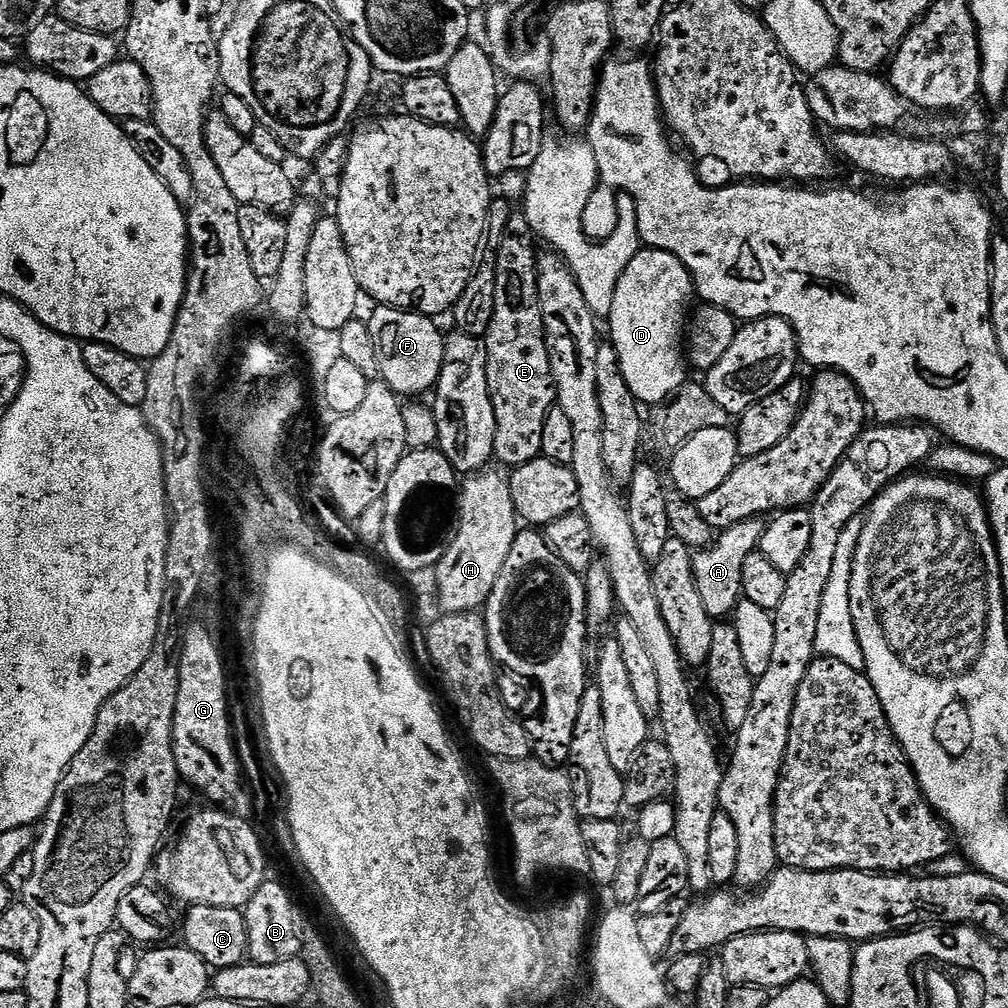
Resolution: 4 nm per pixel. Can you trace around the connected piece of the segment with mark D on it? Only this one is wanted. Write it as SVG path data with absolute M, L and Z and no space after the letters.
M641 247L622 278L618 278L614 306L606 324L612 327L610 342L618 350L626 386L630 386L641 405L663 405L686 383L686 321L695 296L692 275L683 262L666 250Z

